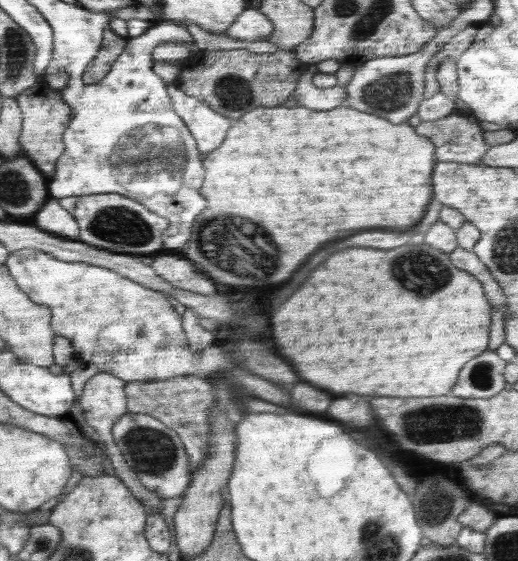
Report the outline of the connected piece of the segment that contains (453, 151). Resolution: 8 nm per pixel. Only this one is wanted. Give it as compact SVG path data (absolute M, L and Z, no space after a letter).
M458 111L439 120L428 120L415 127L436 147L437 162L480 164L490 147L477 119Z

